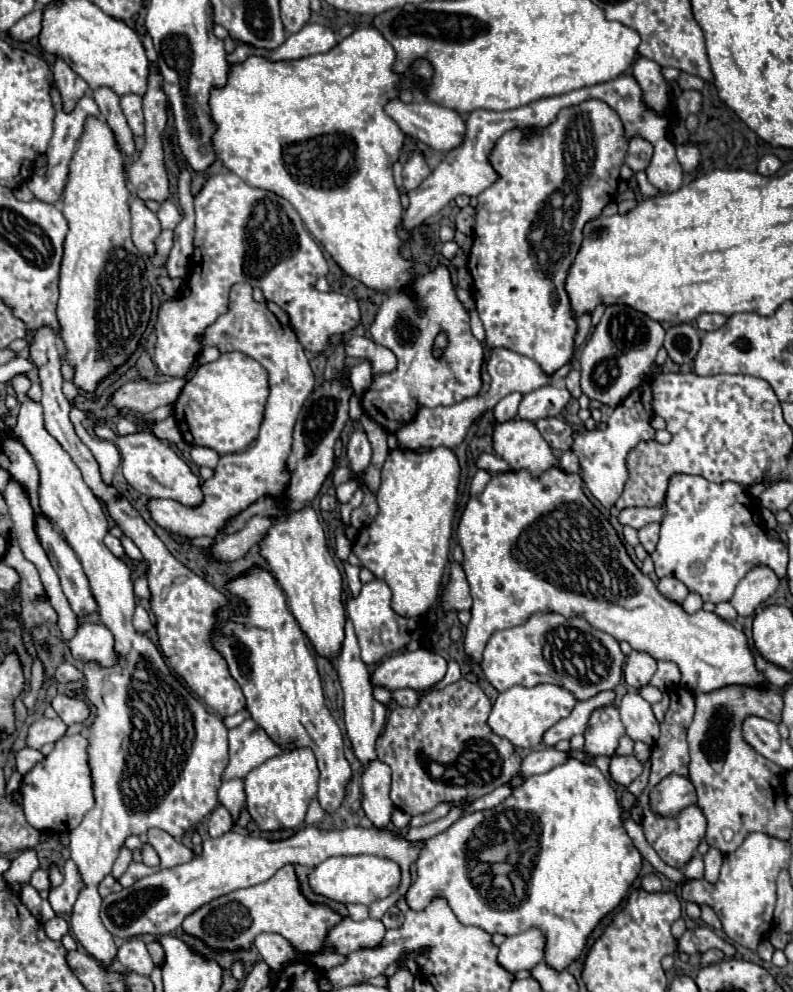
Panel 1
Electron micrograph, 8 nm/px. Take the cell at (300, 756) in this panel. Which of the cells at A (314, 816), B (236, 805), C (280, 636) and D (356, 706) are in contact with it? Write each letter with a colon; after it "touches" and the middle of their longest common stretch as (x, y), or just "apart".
A: touches (307, 809)
B: touches (244, 792)
C: touches (316, 762)
D: apart

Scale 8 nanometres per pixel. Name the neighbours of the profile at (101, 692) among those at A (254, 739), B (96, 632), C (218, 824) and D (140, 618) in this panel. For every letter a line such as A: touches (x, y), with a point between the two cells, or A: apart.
A: touches (228, 755)
B: touches (114, 649)
C: touches (211, 812)
D: touches (133, 625)

